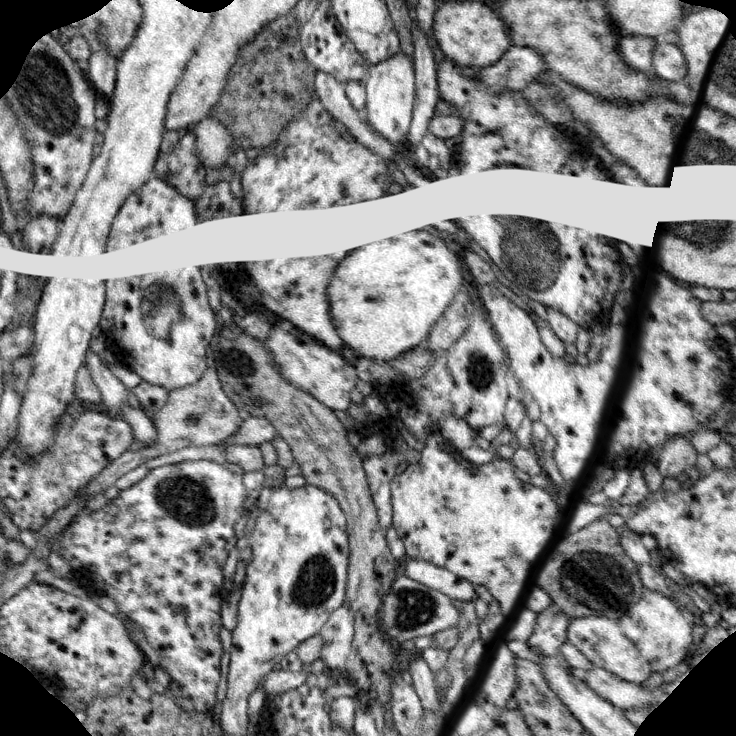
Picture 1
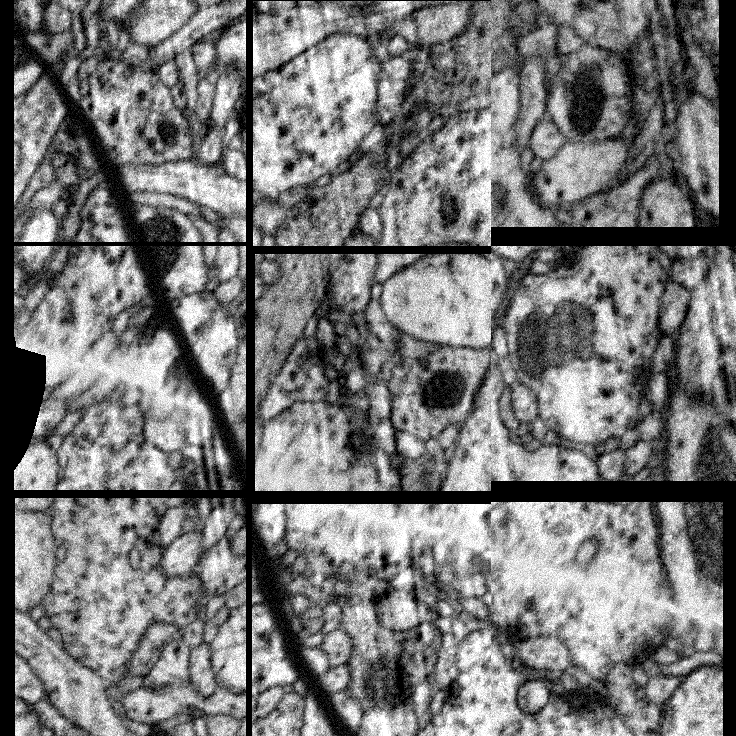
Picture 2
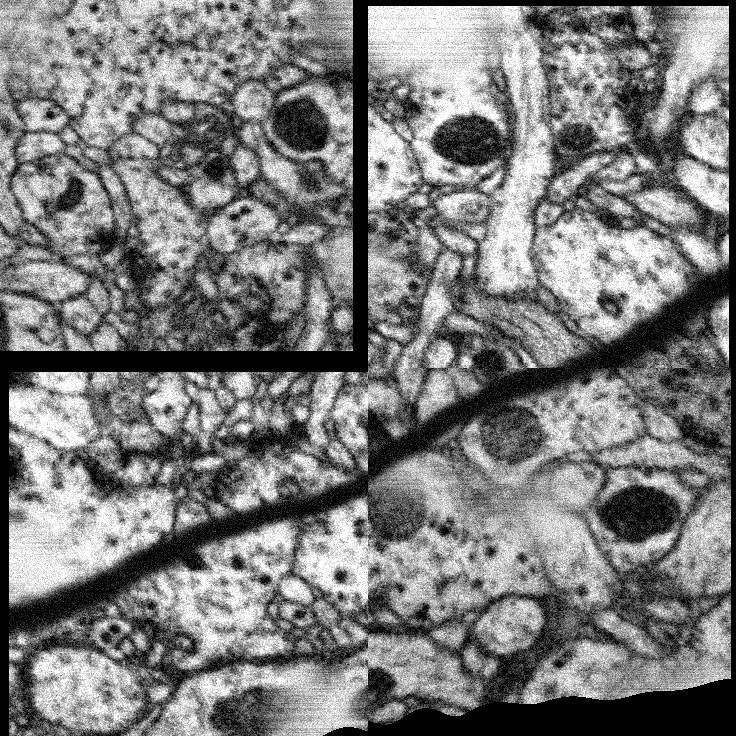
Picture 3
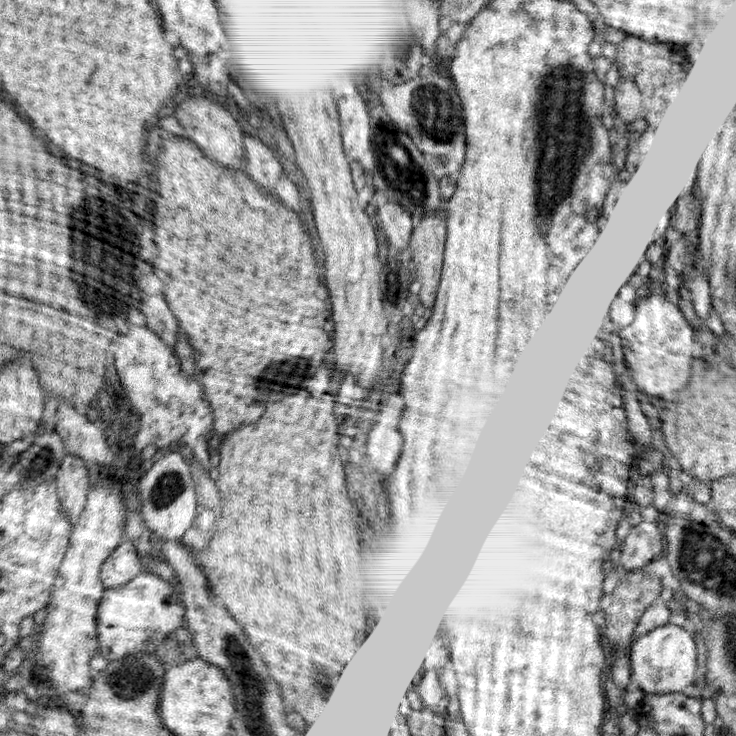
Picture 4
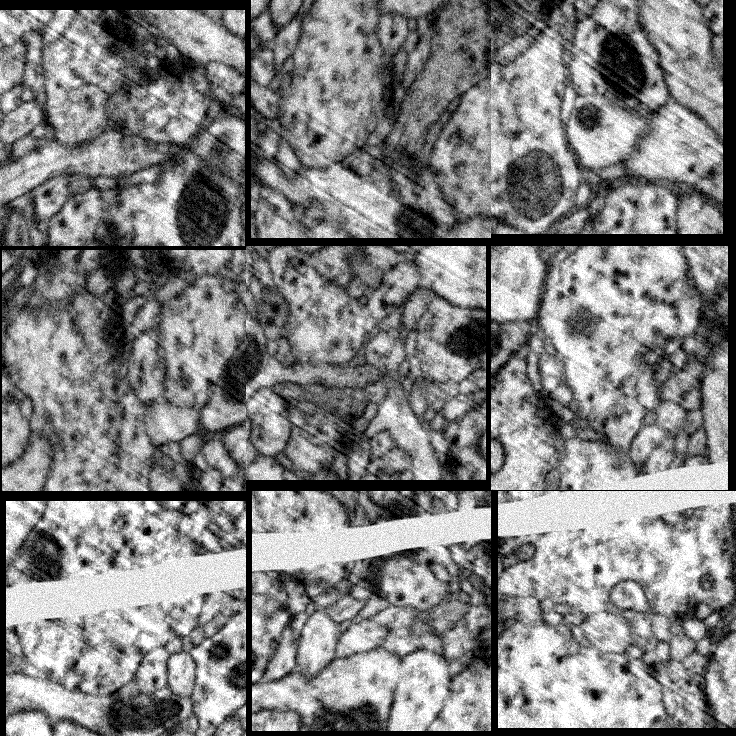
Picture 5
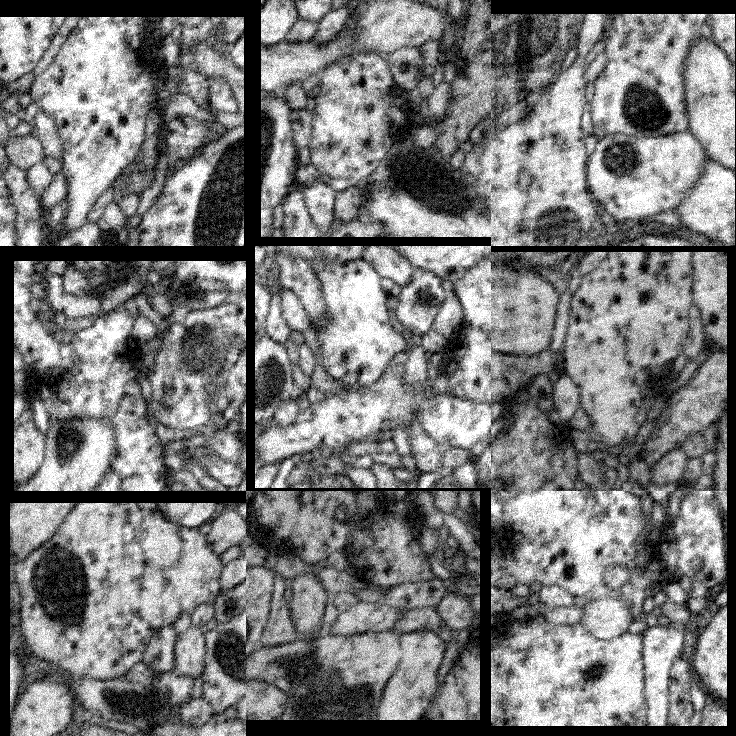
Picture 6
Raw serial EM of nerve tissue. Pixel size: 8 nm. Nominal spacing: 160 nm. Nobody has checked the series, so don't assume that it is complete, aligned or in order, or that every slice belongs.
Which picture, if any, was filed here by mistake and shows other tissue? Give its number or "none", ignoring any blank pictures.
4

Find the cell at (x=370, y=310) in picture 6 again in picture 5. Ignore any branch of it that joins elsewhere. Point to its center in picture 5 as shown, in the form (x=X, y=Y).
(x=333, y=262)

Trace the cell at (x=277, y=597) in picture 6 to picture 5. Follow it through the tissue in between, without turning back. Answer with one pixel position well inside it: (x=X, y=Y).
(x=284, y=661)

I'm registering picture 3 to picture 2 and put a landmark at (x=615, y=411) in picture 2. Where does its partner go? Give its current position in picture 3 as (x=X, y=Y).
(x=343, y=574)

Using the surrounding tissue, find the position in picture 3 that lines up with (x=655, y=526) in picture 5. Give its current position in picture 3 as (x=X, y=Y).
(x=248, y=593)

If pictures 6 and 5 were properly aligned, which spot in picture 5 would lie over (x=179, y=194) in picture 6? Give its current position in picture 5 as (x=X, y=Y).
(x=177, y=165)

